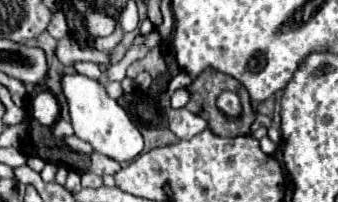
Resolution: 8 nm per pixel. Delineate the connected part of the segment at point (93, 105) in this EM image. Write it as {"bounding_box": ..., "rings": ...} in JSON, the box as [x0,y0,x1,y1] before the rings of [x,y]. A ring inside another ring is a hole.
{"bounding_box":[60,74,144,162],"rings":[[[64,74],[60,82],[62,82],[62,94],[66,96],[68,102],[72,128],[78,138],[86,140],[96,152],[116,162],[130,162],[144,150],[142,134],[138,132],[126,110],[106,94],[104,86],[98,80],[82,74]]]}

